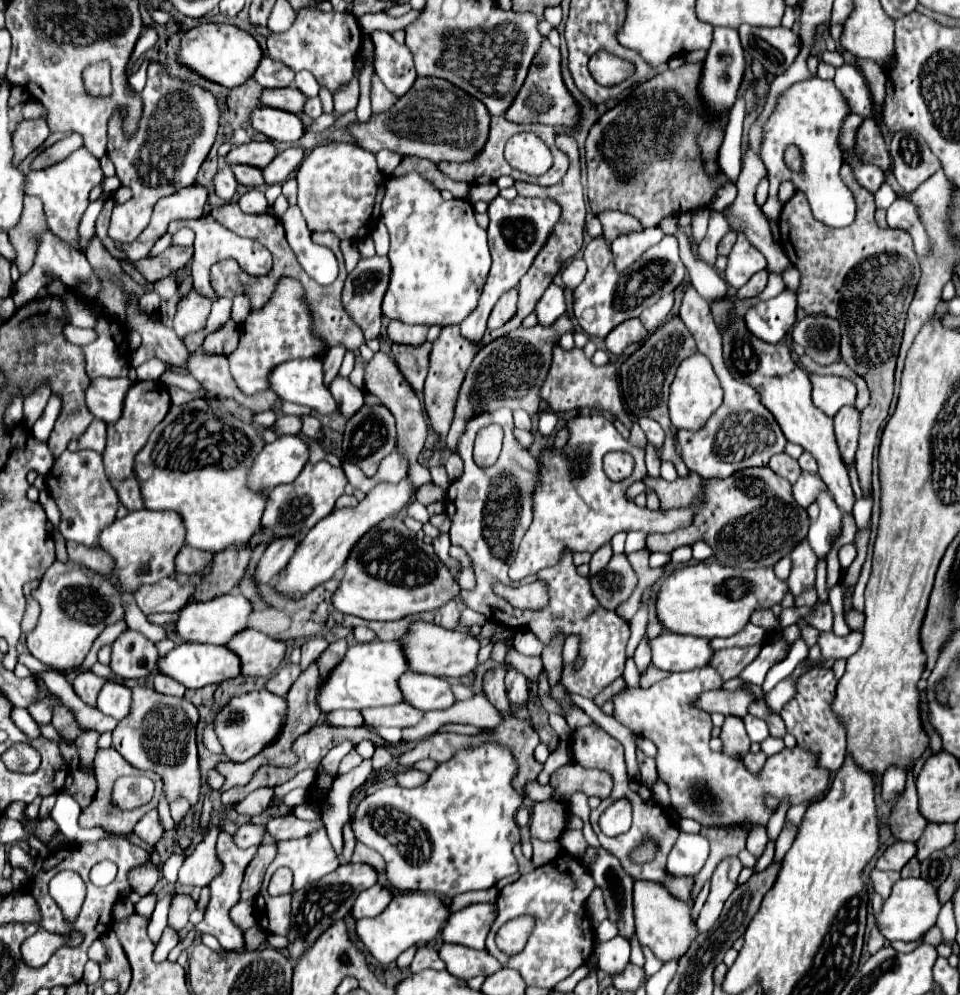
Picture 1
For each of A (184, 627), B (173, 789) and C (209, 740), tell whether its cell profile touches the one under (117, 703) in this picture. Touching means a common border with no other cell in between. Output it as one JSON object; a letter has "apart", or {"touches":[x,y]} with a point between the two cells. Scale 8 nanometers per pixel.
{"A":"apart","B":{"touches":[129,706]},"C":"apart"}

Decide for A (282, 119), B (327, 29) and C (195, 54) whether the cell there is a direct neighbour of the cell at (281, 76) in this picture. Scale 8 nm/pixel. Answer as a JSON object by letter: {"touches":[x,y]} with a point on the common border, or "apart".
{"A":"apart","B":{"touches":[282,63]},"C":{"touches":[256,65]}}

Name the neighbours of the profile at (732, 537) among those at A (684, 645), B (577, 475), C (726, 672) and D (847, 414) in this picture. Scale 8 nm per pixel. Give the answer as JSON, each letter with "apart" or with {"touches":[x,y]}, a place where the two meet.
{"A":"apart","B":{"touches":[676,529]},"C":"apart","D":"apart"}

